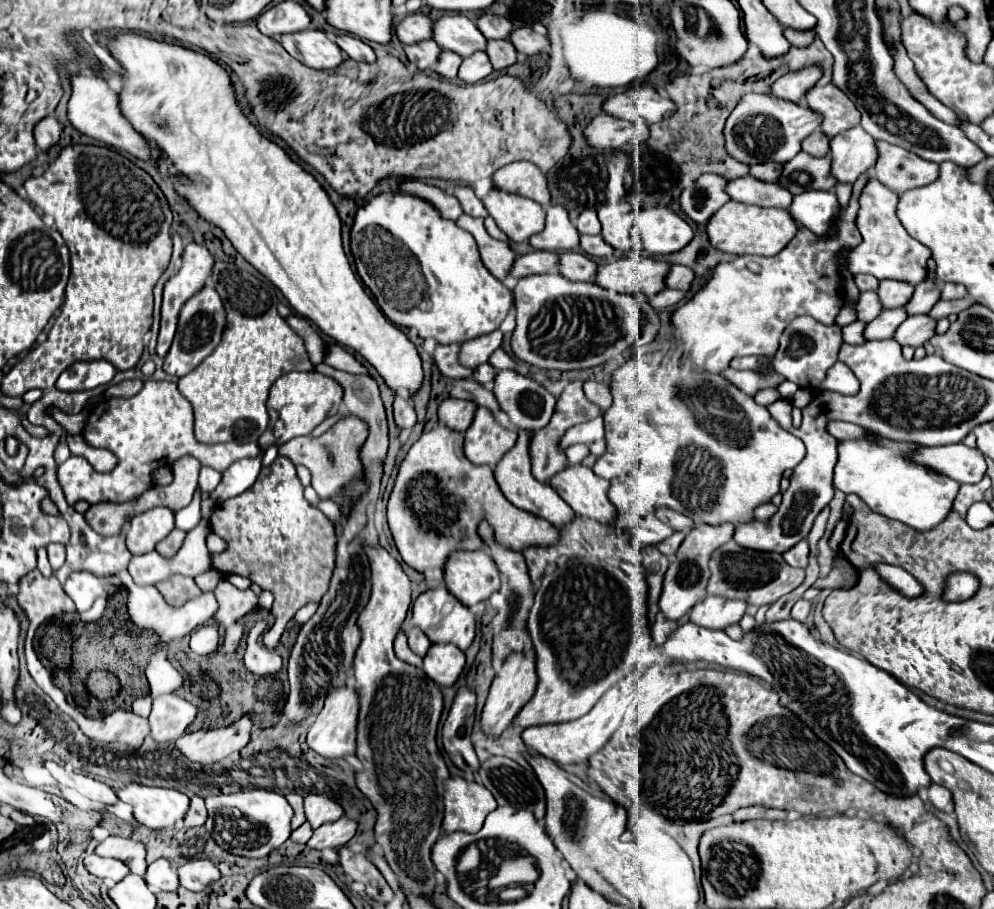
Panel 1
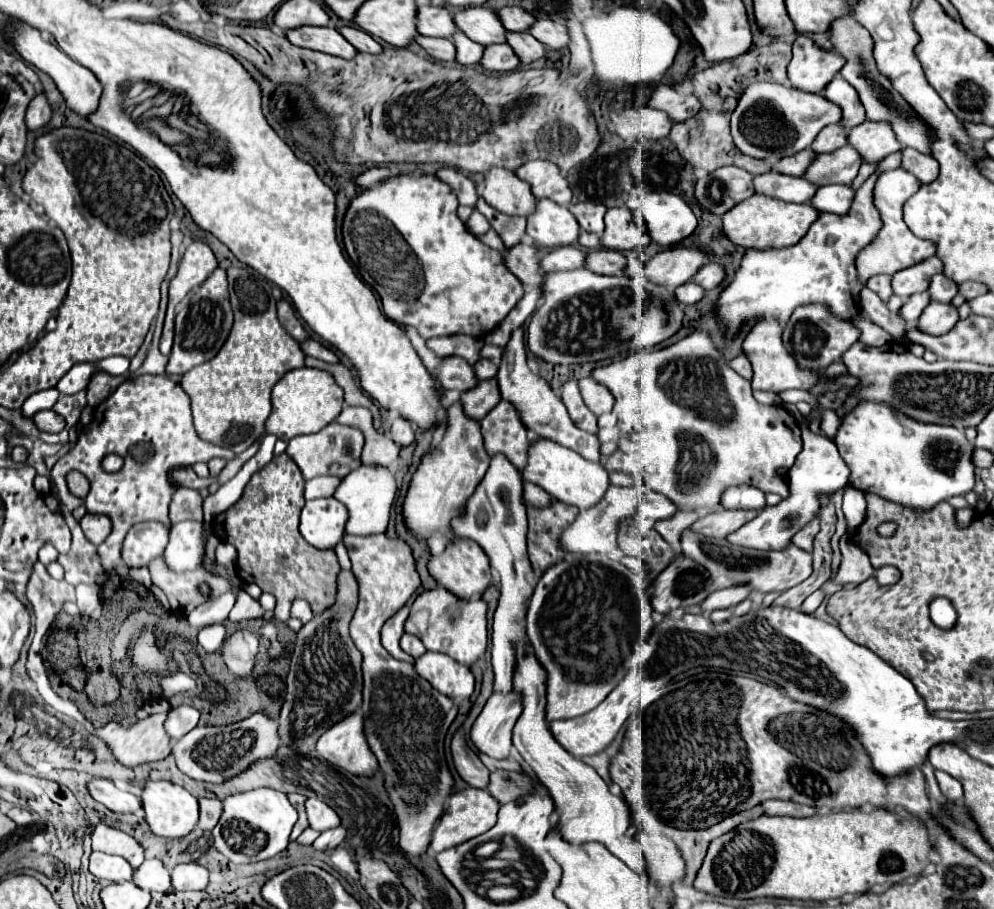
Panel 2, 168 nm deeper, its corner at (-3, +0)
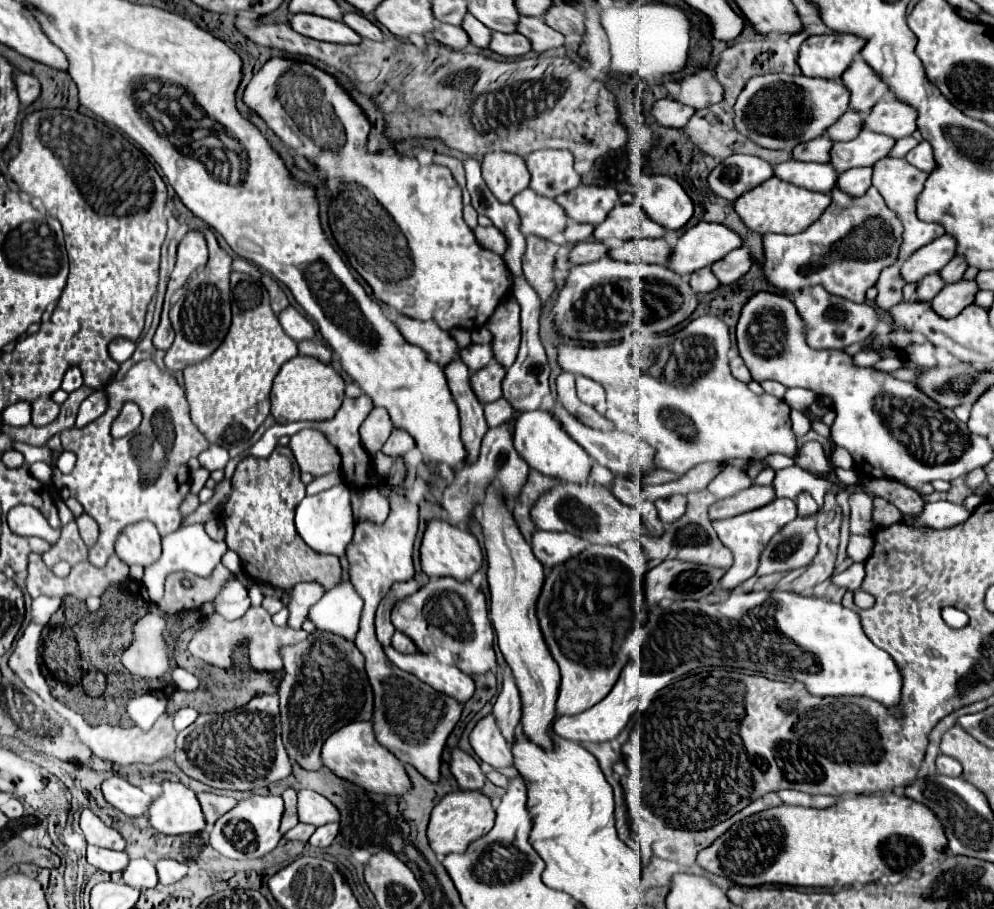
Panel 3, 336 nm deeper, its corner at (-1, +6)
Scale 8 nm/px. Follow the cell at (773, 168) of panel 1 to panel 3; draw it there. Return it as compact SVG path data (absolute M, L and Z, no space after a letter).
M819 136L815 140L809 140L807 144L799 144L793 150L793 158L799 162L827 162L829 160L829 150L831 150L831 140L827 136Z

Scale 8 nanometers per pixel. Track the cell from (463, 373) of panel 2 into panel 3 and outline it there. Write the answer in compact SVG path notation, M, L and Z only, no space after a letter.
M401 316L399 318L399 330L407 338L409 344L419 346L425 350L427 358L431 362L437 362L441 368L445 368L449 362L459 358L459 346L449 336L449 332L441 330L435 322L419 322Z

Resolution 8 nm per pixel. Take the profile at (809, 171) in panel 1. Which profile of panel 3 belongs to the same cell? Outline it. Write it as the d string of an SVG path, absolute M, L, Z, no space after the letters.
M861 130L851 142L835 142L831 148L829 164L837 172L845 172L859 166L873 166L885 158L895 142L889 136L877 136L875 132Z

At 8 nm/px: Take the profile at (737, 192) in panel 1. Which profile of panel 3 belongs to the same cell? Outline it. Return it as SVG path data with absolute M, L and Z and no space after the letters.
M787 160L773 166L773 176L799 188L807 188L813 192L829 192L835 186L839 172L831 170L831 164L807 164Z

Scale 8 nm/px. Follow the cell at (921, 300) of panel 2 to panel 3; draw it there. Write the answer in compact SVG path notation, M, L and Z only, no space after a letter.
M937 274L925 276L919 284L917 284L917 300L921 302L931 302L935 298L935 294L943 288L943 280L939 280Z

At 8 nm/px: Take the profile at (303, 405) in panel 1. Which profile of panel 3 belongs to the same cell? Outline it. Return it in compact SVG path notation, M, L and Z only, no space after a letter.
M295 356L287 360L279 374L273 380L273 392L271 392L271 414L275 422L287 424L287 422L321 422L327 418L333 418L333 414L339 410L345 394L345 382L343 378L323 362L307 356Z

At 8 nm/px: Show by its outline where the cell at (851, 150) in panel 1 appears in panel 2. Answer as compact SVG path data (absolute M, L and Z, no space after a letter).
M865 120L857 128L853 128L849 132L849 144L855 150L859 150L865 162L877 162L901 150L897 136L893 134L893 130L889 130L889 122L873 122L873 120Z

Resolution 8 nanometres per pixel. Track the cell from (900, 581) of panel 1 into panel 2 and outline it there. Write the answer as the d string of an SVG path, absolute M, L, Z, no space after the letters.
M935 598L931 602L931 620L939 628L949 630L957 624L957 610L953 608L953 604L947 598Z

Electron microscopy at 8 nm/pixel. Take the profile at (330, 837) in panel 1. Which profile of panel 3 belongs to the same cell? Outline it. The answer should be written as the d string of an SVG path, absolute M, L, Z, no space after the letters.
M323 824L313 832L313 836L309 838L309 844L317 848L327 848L331 846L337 834L339 834L339 824Z

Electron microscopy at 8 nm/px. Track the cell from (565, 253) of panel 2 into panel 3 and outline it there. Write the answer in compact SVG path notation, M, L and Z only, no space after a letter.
M579 242L571 248L571 252L567 254L571 266L581 266L587 262L595 262L599 258L603 258L607 254L607 246L601 242Z

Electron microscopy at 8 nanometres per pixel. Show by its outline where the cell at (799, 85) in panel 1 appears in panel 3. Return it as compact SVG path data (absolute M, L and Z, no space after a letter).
M851 34L809 36L799 48L797 66L803 76L837 80L859 48L863 48L863 38Z

